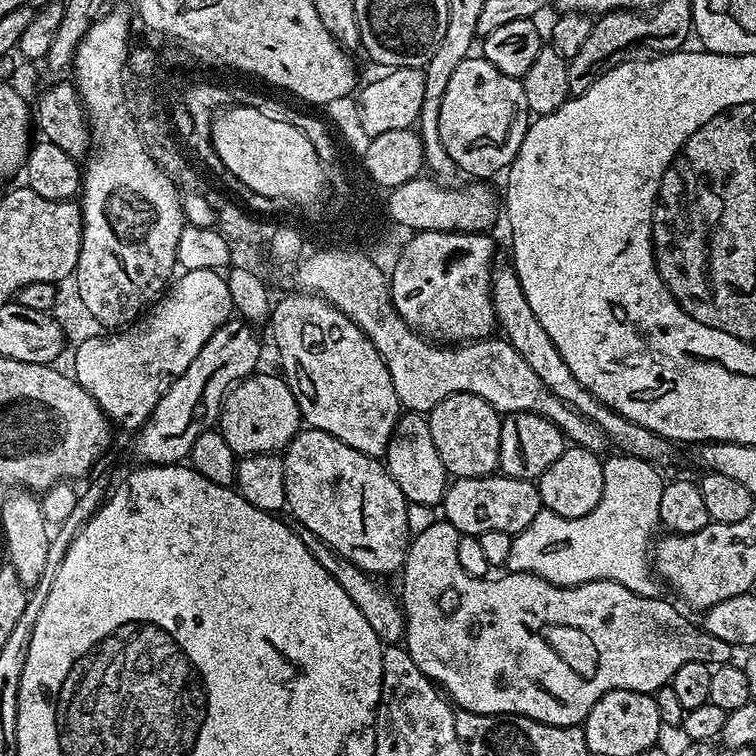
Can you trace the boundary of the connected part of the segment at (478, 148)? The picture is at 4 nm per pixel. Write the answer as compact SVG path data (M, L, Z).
M472 54L450 74L444 92L439 93L440 109L436 112L436 132L440 135L440 144L444 152L464 172L470 172L471 177L482 178L484 174L503 173L516 159L520 144L528 133L530 113L526 106L526 94L523 83L517 77L502 74L483 55Z

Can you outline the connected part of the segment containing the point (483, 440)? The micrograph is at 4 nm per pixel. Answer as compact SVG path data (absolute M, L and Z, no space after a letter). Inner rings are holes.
M450 392L427 413L430 438L445 469L455 477L491 476L498 468L500 421L495 408L469 392Z

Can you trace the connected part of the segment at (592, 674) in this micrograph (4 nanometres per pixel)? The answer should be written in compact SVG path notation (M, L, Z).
M437 518L433 524L428 524L420 533L411 537L410 543L404 553L404 596L402 592L402 607L404 609L404 635L406 647L410 658L414 658L414 666L422 670L428 679L435 682L459 707L465 712L477 712L480 716L499 716L501 714L515 714L529 716L543 724L558 724L577 726L583 725L588 711L606 694L615 688L625 688L635 692L647 692L655 694L671 681L672 676L682 666L691 660L703 660L709 666L724 664L733 659L733 645L724 640L714 638L709 632L696 628L690 621L678 616L668 604L659 604L659 599L651 596L640 596L637 592L631 592L626 586L622 586L613 580L590 580L585 584L573 584L565 586L552 584L549 580L535 572L509 571L509 576L500 576L497 580L483 576L471 576L458 566L458 542L460 536L454 534L452 523L443 518Z

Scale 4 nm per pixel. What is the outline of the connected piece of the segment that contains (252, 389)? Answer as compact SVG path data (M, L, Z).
M253 374L243 377L237 384L240 385L224 400L219 433L236 454L275 453L275 448L288 443L302 424L300 407L294 394L276 374Z

